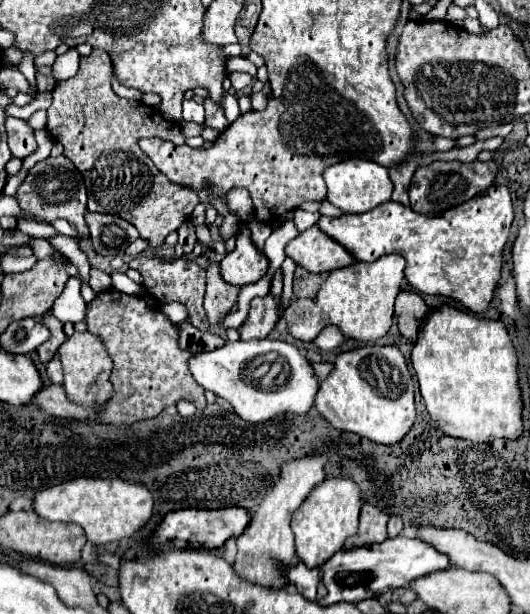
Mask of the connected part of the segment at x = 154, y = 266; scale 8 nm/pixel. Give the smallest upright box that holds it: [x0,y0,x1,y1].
[129,256,209,330]

